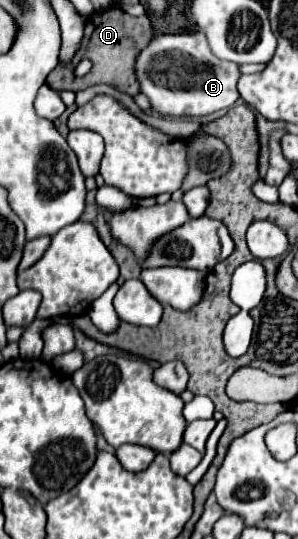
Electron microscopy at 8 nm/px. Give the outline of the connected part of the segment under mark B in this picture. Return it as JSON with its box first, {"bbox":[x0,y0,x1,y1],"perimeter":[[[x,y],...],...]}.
{"bbox":[135,32,239,116],"perimeter":[[[201,32],[157,34],[135,58],[135,78],[141,94],[151,102],[151,110],[163,116],[207,116],[221,108],[231,108],[239,98],[239,66],[217,60],[207,50]]]}

